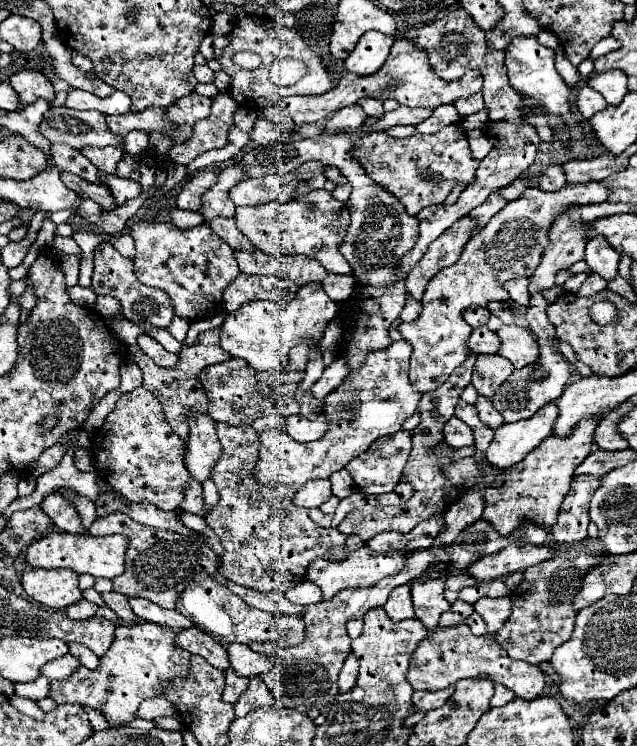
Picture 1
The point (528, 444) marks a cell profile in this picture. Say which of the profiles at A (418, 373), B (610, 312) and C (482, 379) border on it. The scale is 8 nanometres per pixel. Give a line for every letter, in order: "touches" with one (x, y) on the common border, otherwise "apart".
A: apart
B: apart
C: apart

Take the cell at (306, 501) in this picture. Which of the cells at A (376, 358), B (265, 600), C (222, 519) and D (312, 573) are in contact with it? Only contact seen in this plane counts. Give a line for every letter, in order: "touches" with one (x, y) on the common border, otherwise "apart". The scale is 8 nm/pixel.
A: touches (311, 479)
B: apart
C: touches (297, 506)
D: apart

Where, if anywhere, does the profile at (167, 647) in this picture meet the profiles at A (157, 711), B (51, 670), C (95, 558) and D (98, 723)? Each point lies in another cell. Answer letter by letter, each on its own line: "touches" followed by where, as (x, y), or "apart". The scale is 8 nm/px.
A: touches (143, 700)
B: touches (68, 677)
C: apart
D: touches (101, 713)

